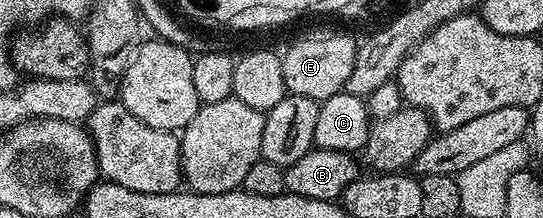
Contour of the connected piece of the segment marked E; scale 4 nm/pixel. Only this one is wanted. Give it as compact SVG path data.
M332 32L329 36L312 36L309 40L300 40L297 44L290 45L285 52L282 52L282 74L284 75L285 89L293 96L314 98L321 102L334 94L343 92L350 74L354 74L354 58L357 47L358 40L347 36L344 32Z

